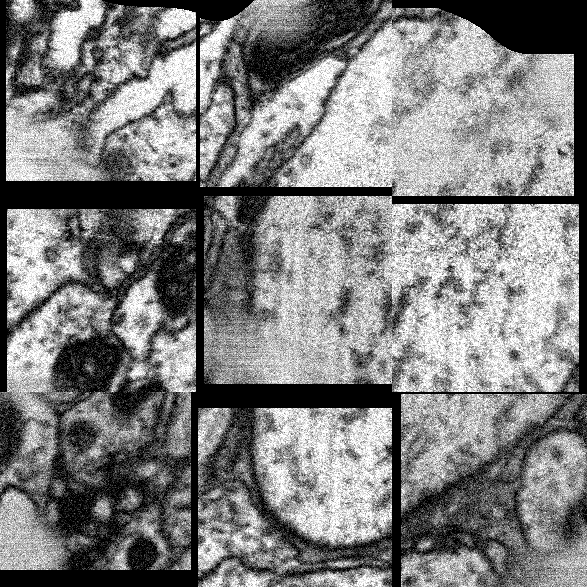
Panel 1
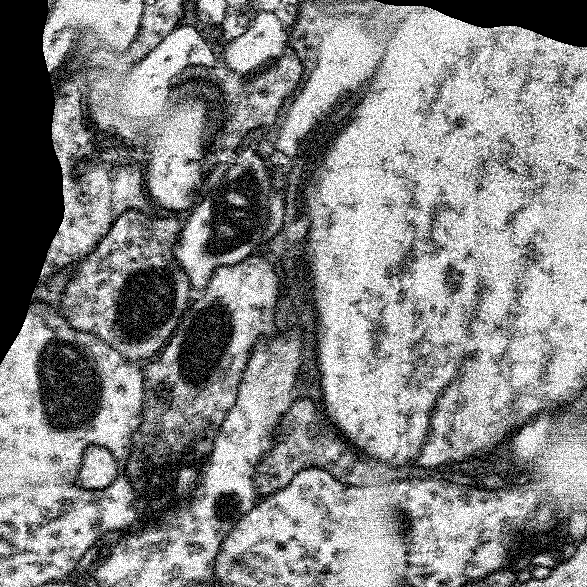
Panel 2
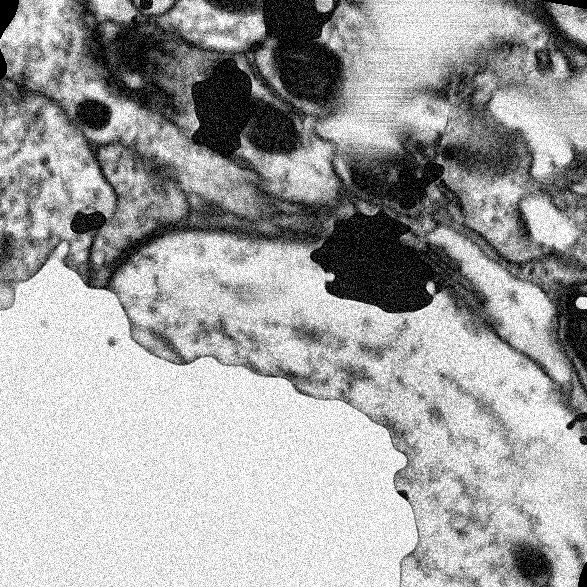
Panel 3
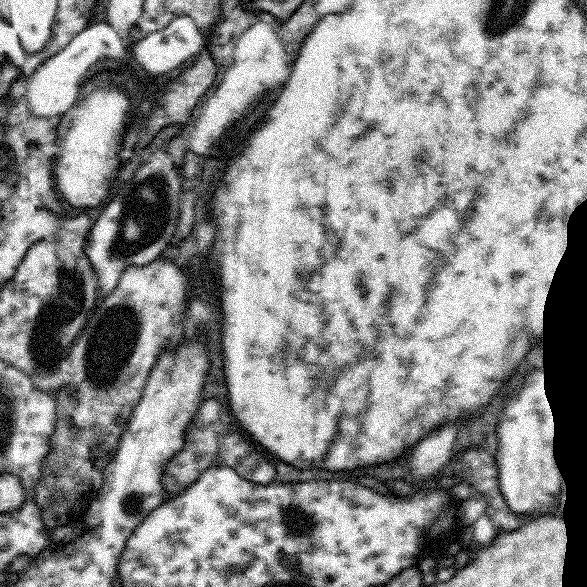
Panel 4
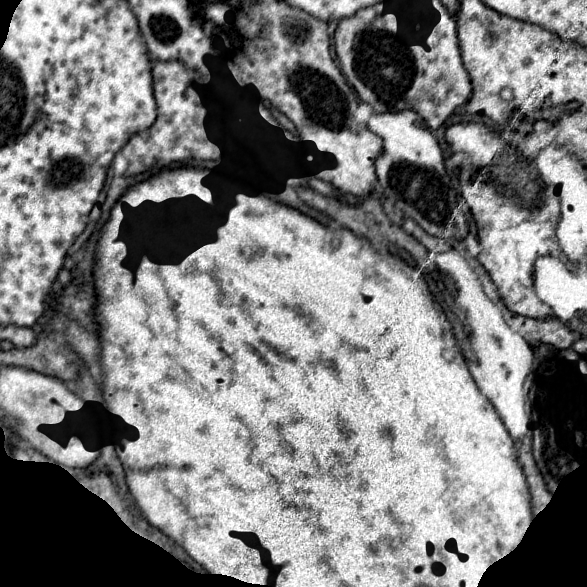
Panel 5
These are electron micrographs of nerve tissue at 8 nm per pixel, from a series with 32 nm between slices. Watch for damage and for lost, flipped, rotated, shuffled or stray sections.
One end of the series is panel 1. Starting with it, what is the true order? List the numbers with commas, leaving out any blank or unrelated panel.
1, 5, 3, 2, 4

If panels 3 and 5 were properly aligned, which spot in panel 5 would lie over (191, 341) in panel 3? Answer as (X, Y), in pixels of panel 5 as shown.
(180, 275)

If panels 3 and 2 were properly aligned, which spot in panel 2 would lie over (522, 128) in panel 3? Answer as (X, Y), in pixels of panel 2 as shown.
(169, 81)

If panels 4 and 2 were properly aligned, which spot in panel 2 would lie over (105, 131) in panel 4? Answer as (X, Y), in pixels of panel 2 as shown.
(191, 134)

